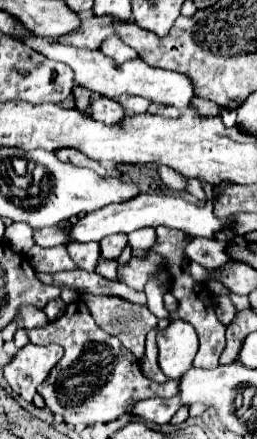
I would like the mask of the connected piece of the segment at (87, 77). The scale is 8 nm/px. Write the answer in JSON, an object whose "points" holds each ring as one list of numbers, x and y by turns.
{"points":[[31,37,31,39,25,39,25,43,35,49,37,53,53,59,53,61,59,61,59,63,65,63,73,69,75,73,75,85,81,85,93,93,99,93,99,95,105,95,109,99,117,99,119,95,127,93,127,95,139,95,139,97,145,97,145,99,151,99,155,103,165,103,165,105,175,105,177,109,185,109,189,103,191,103,191,97,193,97,193,85,189,85,189,79,181,73,175,73,175,71,165,71,165,69,155,69,155,67,149,67,145,61,137,59,137,61,125,61,121,65,113,63,113,59,109,59,107,55,101,53,101,49,77,49,77,47,71,47,71,45,63,45,63,43,57,43,53,39,41,39,41,37]]}

